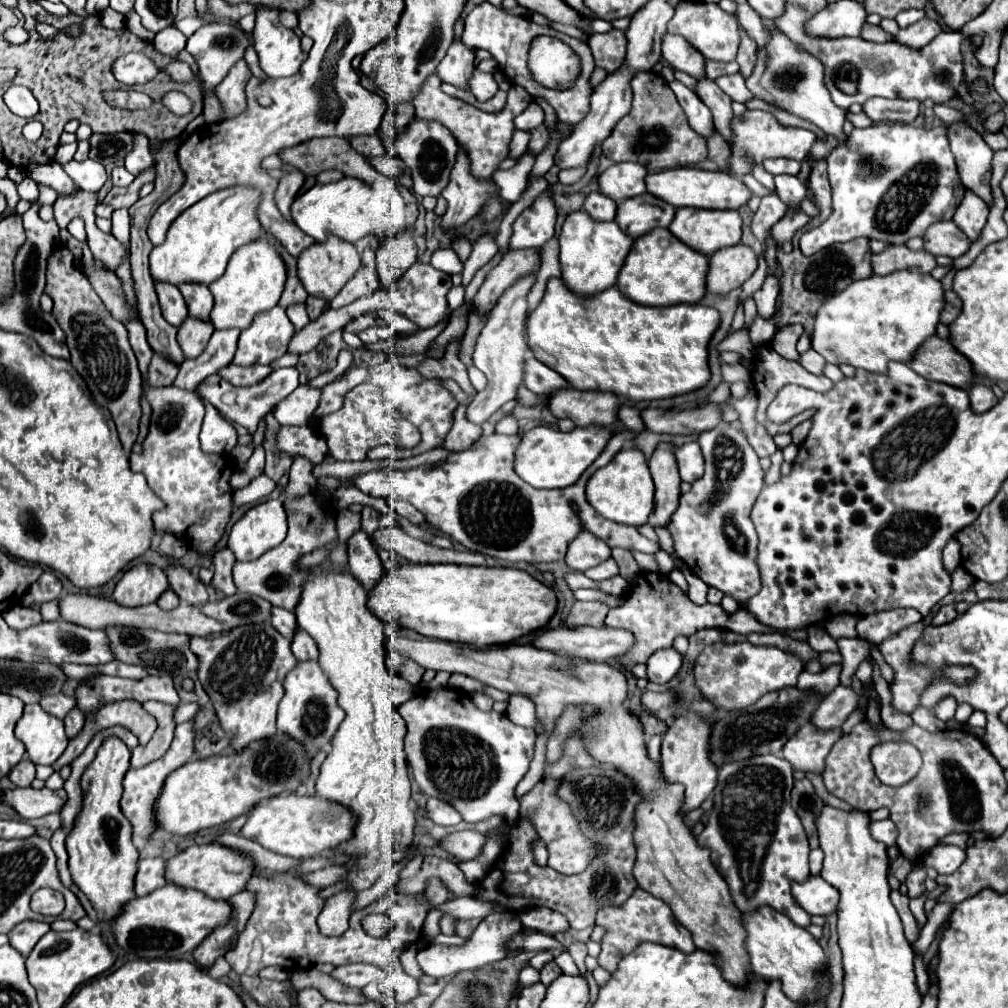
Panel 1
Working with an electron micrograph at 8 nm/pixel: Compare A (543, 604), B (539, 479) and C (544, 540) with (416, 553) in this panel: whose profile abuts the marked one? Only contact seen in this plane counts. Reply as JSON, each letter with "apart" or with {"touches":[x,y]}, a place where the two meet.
{"A":{"touches":[442,563]},"B":"apart","C":{"touches":[474,552]}}

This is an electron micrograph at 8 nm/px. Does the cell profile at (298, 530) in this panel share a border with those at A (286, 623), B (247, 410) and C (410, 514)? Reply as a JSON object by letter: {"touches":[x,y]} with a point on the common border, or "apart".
{"A":{"touches":[284,608]},"B":"apart","C":"apart"}

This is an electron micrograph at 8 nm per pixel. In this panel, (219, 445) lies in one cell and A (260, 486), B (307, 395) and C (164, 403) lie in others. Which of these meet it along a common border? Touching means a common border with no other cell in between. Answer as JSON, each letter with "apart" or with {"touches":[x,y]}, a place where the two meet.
{"A":"apart","B":"apart","C":{"touches":[200,431]}}

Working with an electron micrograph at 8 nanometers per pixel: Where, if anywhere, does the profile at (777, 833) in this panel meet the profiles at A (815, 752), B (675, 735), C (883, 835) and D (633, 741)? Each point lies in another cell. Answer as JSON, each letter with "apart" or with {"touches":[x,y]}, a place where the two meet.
{"A":{"touches":[787,761]},"B":{"touches":[715,784]},"C":"apart","D":{"touches":[719,875]}}

